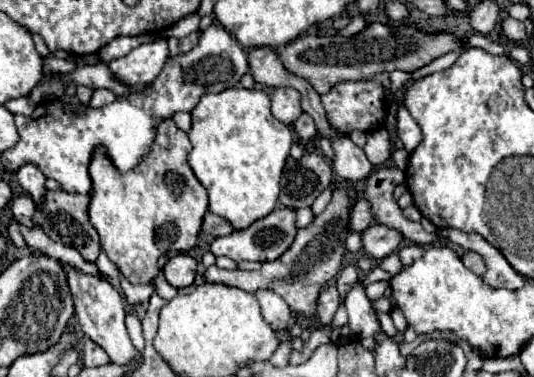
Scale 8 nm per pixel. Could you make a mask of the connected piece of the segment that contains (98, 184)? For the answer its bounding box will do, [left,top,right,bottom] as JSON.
[89,120,207,284]

